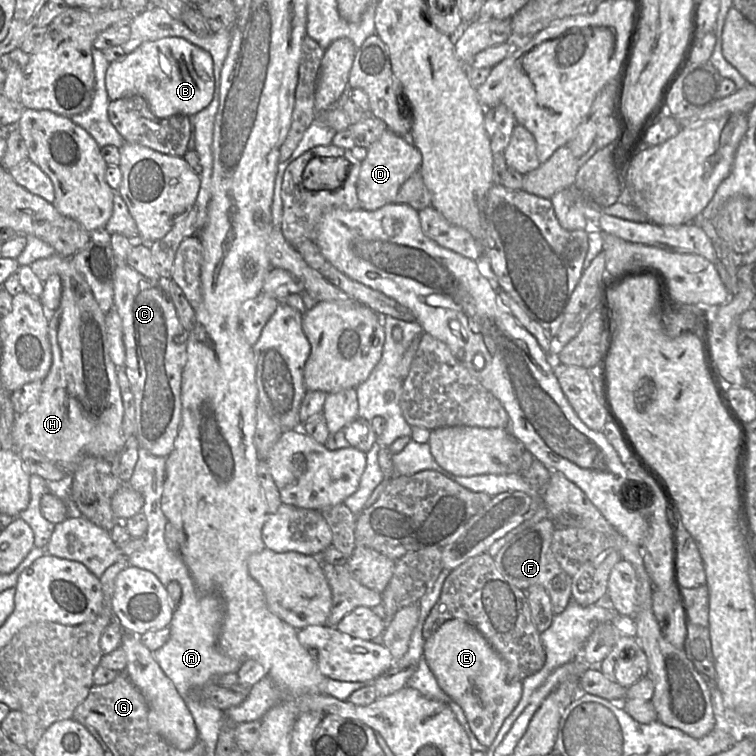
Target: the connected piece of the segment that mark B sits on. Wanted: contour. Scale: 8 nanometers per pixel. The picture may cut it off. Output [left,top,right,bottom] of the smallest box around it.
[105,37,213,118]

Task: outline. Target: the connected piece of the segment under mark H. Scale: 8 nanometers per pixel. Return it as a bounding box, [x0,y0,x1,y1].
[11,253,126,475]

